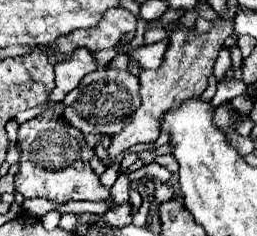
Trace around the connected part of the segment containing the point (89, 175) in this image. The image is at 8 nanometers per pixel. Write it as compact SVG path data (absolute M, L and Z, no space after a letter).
M52 111L26 121L18 129L18 141L22 145L20 173L16 175L16 191L26 199L44 197L54 203L68 201L104 201L110 191L100 183L98 175L90 167L90 157L94 151L86 147L82 133L60 121Z

